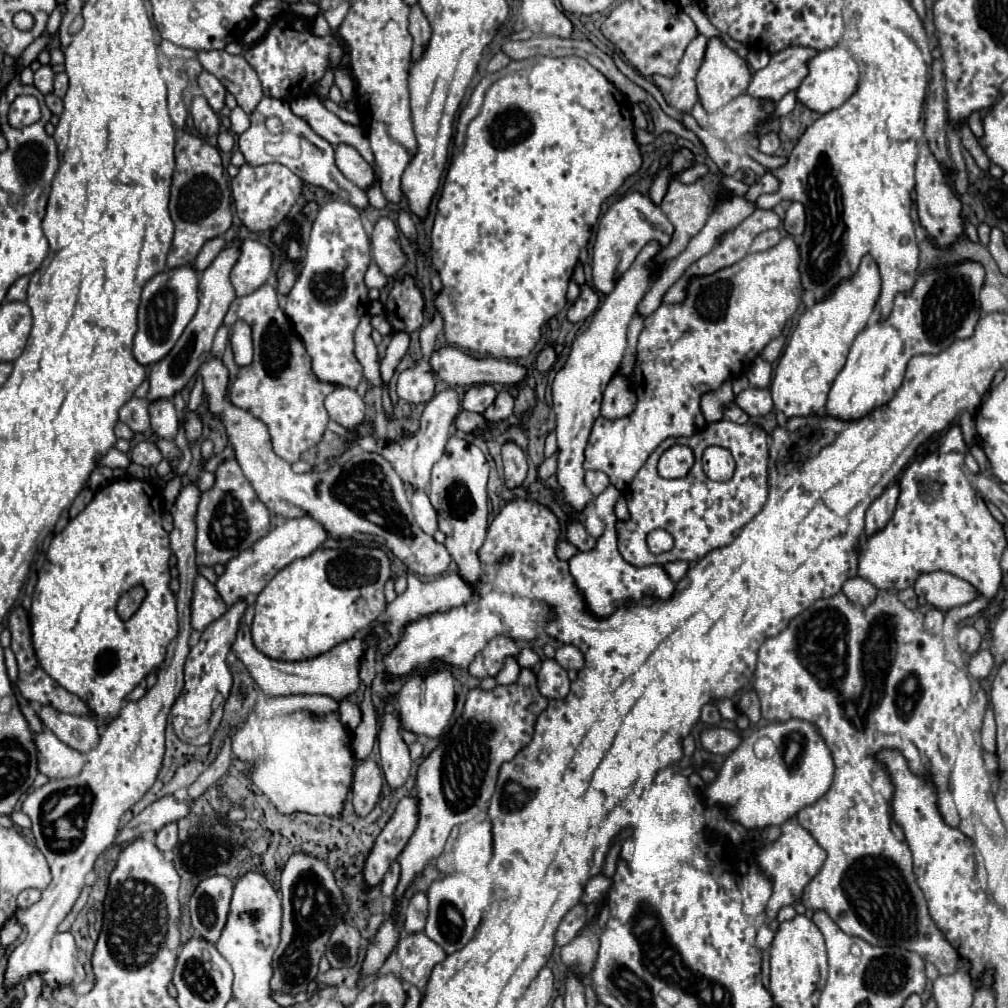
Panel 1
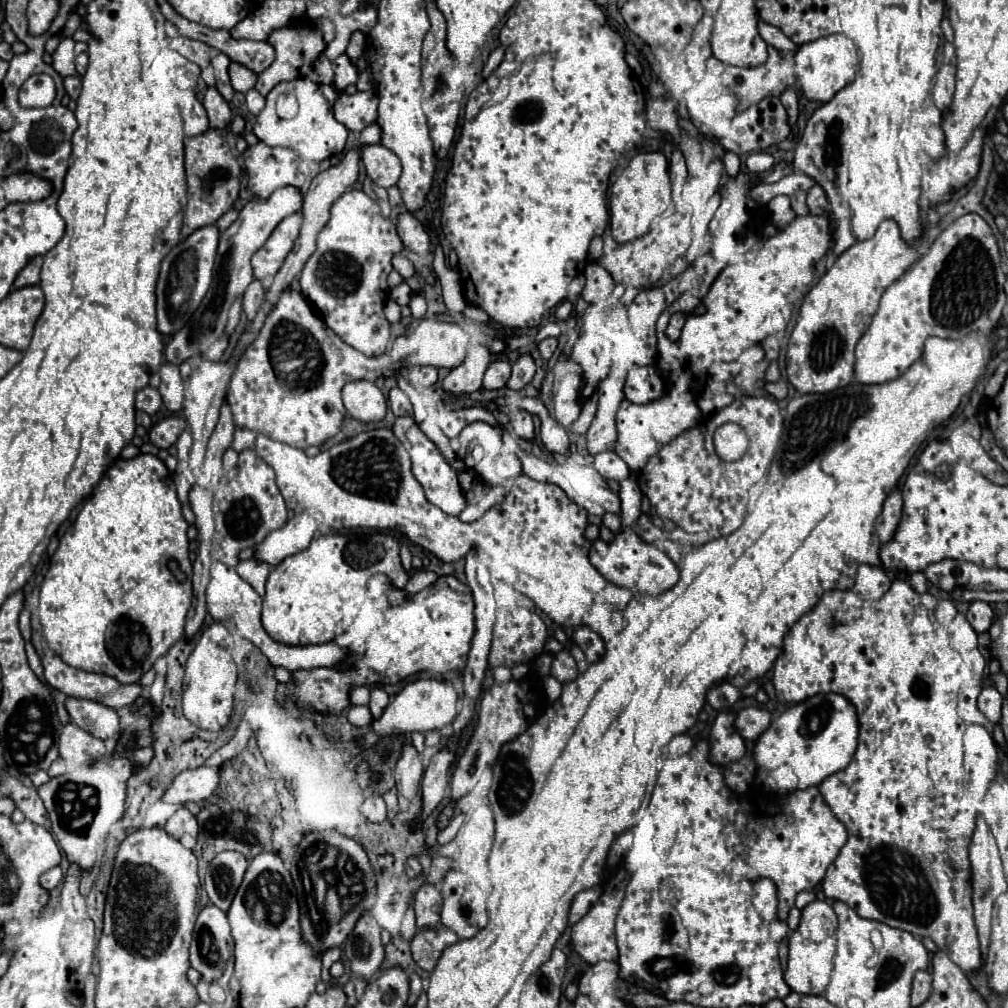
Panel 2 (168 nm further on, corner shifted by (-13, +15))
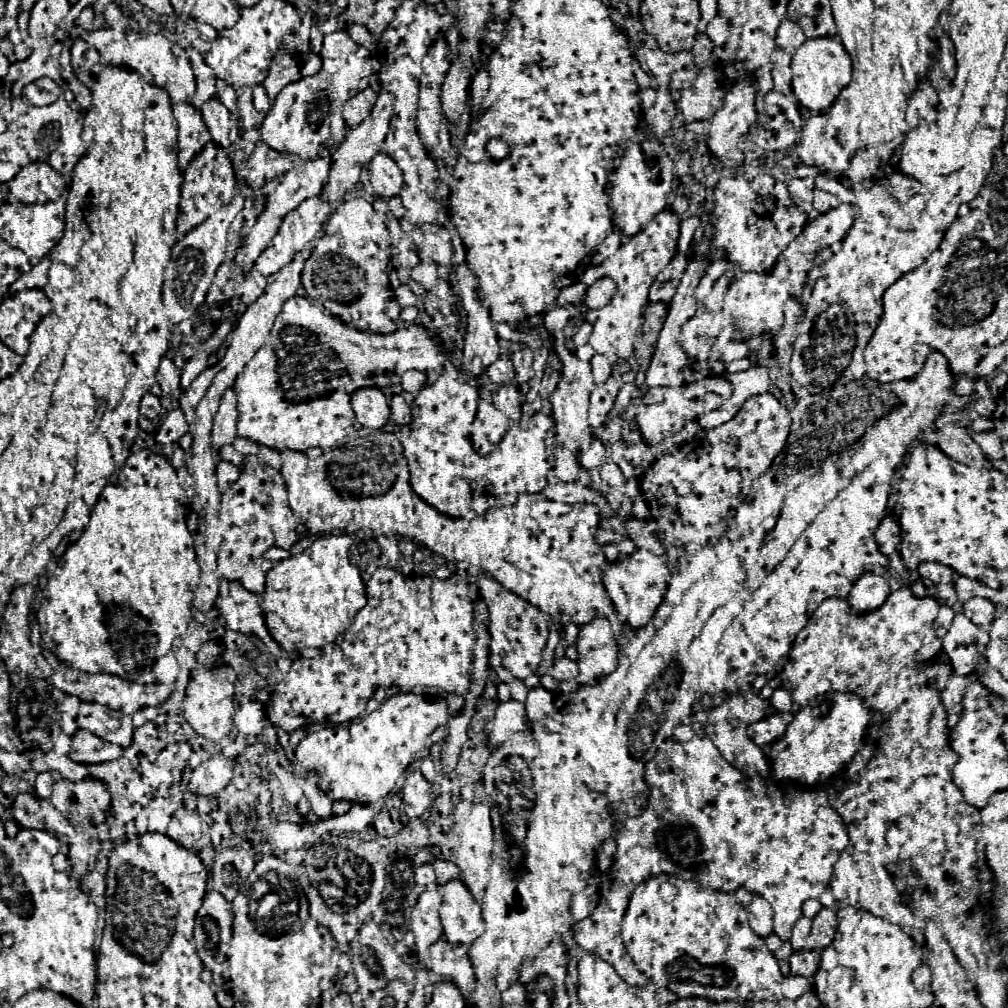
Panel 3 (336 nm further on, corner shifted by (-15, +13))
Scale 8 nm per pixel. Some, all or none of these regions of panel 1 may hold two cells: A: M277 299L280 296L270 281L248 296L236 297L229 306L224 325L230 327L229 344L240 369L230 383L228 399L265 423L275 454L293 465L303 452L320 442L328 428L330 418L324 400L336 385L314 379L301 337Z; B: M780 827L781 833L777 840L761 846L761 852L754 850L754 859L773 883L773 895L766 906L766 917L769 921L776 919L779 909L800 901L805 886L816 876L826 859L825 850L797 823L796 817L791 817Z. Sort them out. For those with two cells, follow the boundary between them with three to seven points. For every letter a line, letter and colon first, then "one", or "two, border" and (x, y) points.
A: two, border (230, 327), (238, 319), (242, 319), (251, 328), (252, 362), (240, 368)
B: one

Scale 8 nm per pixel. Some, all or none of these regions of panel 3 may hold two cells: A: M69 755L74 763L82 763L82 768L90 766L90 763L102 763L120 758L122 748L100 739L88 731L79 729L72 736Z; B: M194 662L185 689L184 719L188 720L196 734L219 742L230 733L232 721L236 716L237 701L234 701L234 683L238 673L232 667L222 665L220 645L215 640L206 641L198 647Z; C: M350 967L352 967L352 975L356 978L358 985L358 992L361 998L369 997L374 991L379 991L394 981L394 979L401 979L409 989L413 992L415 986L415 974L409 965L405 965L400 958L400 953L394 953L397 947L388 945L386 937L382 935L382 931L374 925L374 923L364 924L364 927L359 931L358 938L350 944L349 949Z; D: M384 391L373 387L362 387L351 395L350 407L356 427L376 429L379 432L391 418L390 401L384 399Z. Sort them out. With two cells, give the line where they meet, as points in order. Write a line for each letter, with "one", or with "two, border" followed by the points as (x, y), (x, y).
A: one
B: one
C: one
D: one

